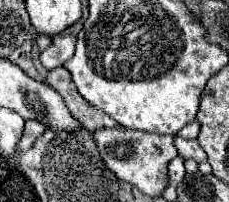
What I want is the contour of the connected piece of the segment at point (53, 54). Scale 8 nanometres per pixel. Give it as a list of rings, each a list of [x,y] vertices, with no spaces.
[[[65,35],[65,37],[53,37],[53,45],[41,53],[41,63],[47,71],[61,67],[67,59],[73,57],[75,51],[75,37]]]

